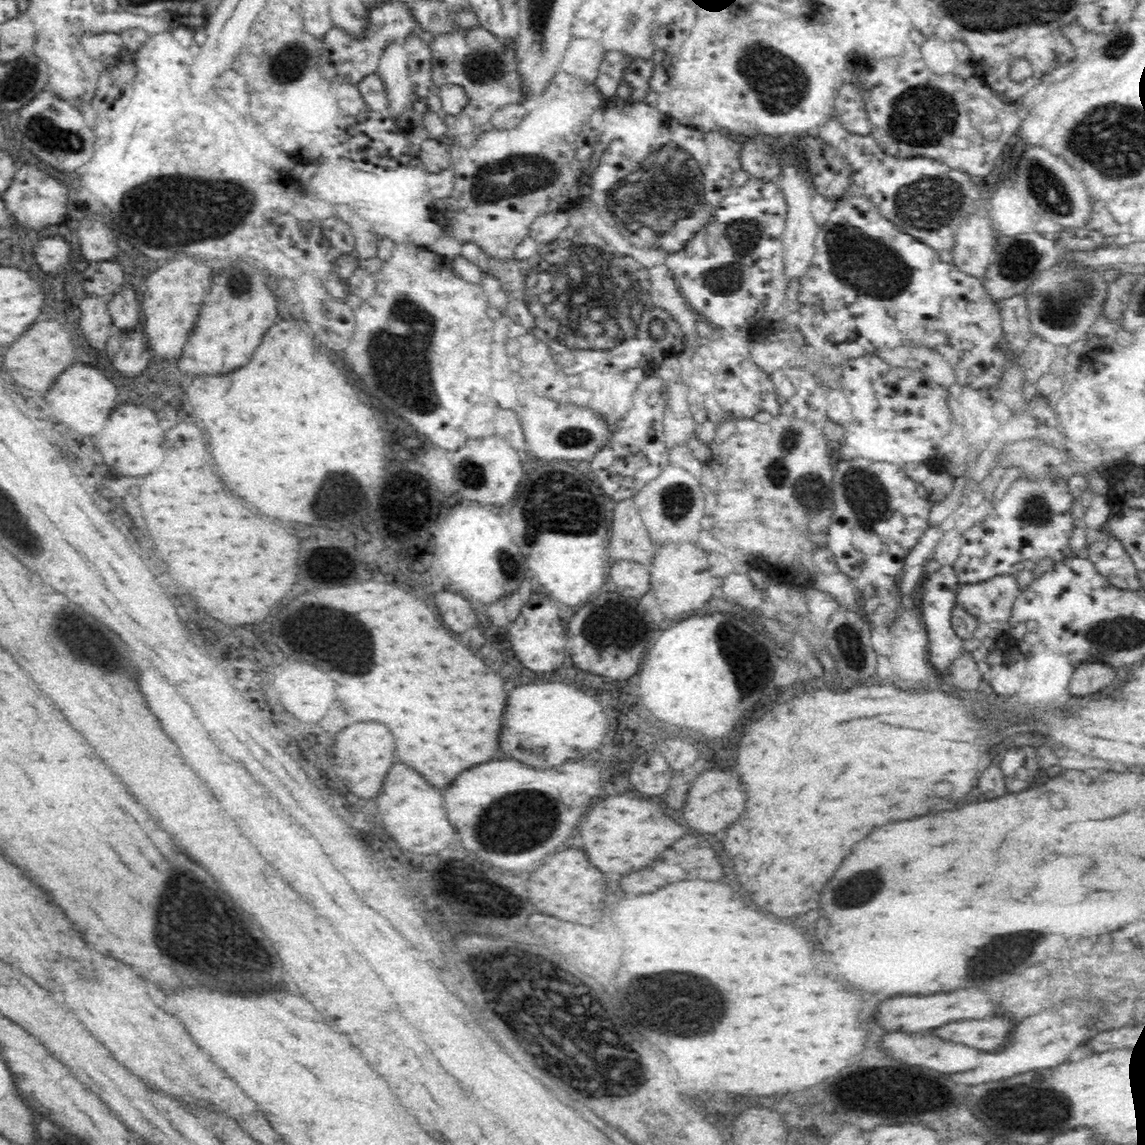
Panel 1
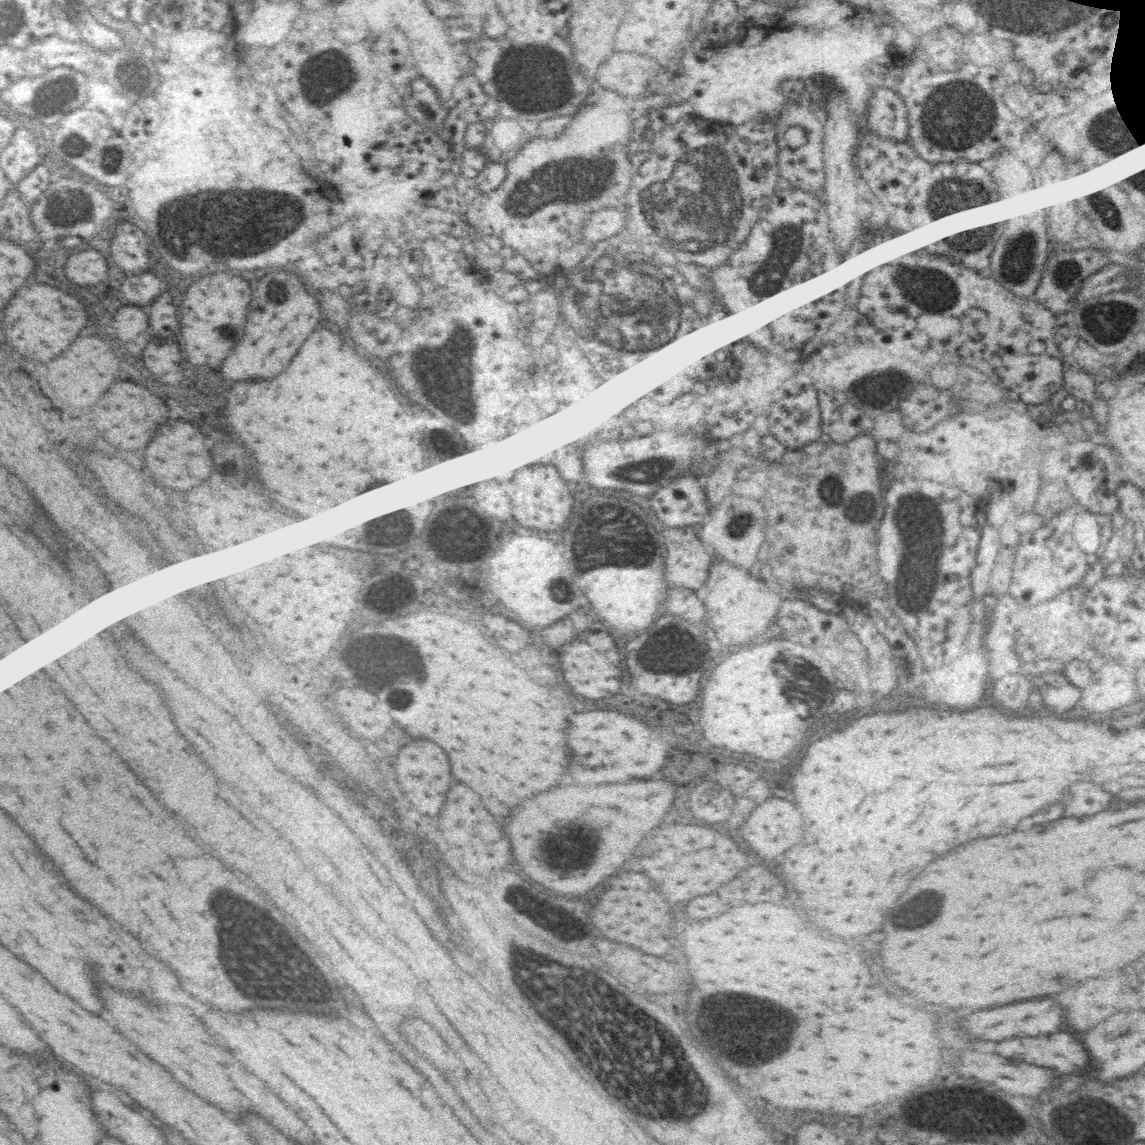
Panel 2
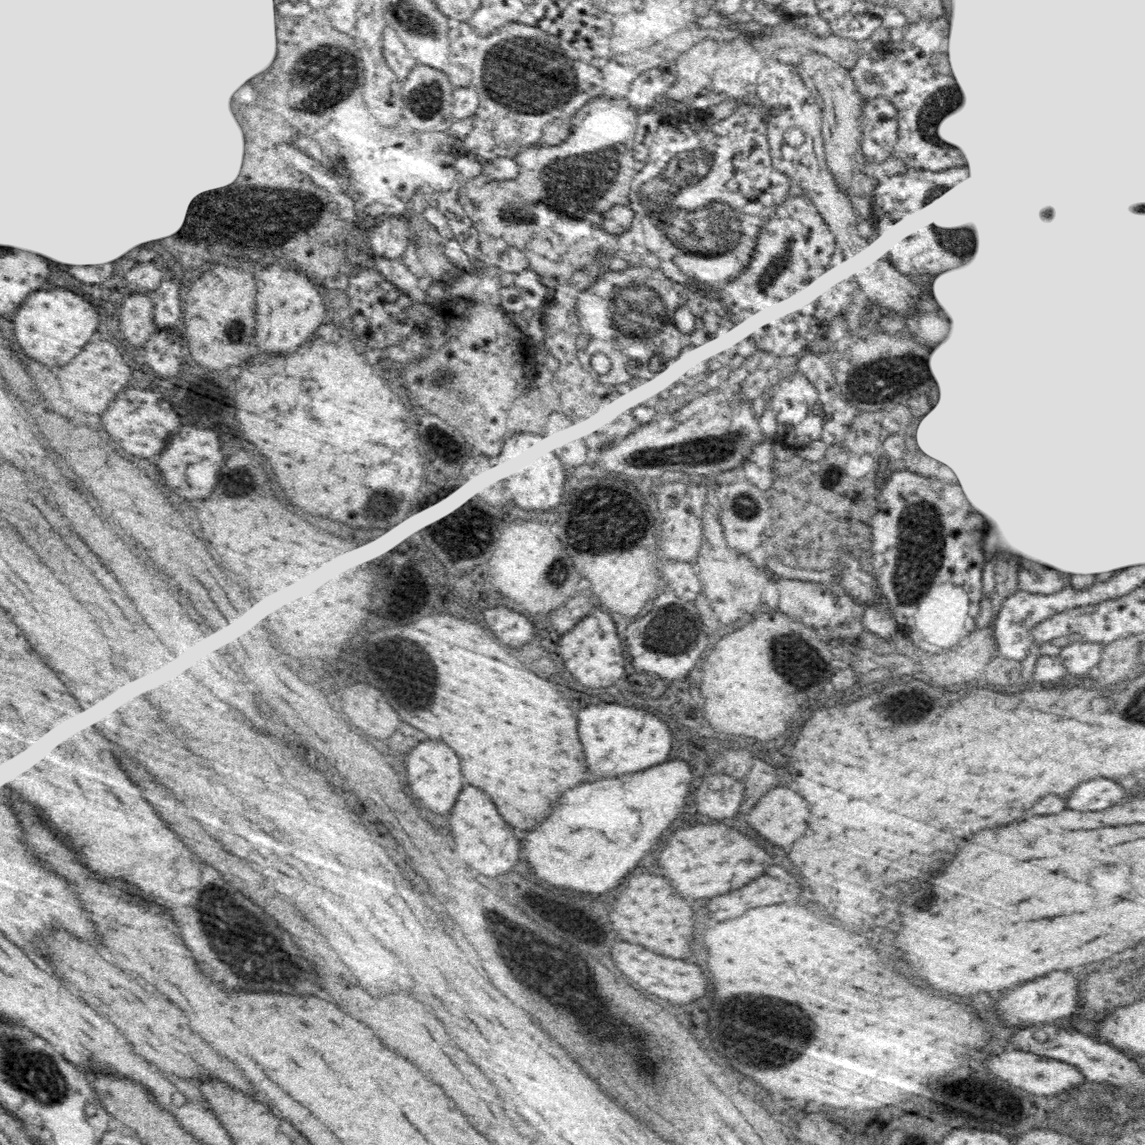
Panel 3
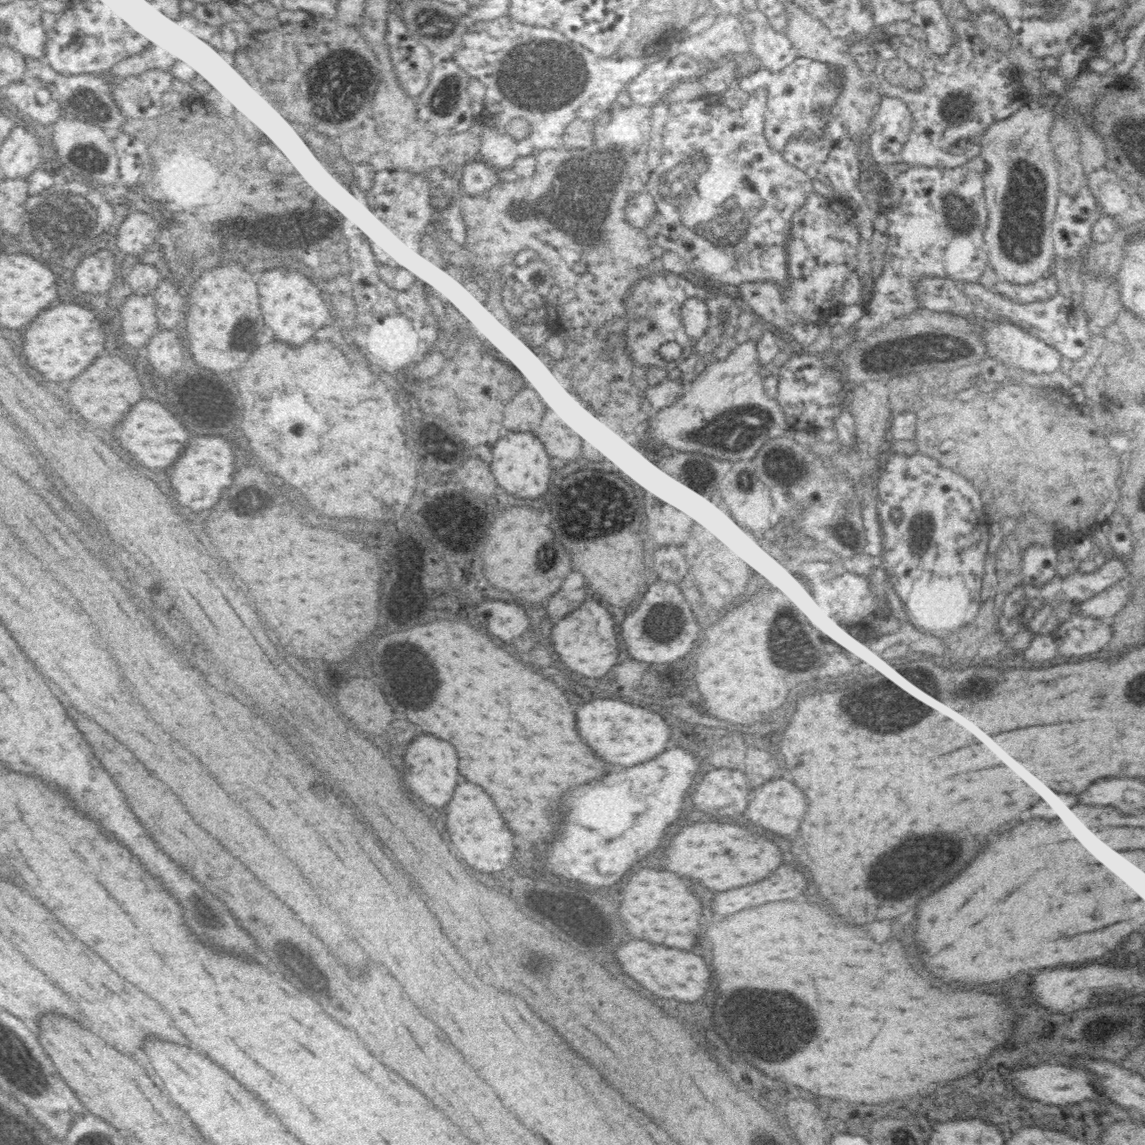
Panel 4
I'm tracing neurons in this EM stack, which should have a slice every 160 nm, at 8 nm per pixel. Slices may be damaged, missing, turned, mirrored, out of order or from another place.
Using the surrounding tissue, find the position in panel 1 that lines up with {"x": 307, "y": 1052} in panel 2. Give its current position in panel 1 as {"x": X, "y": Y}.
{"x": 247, "y": 1025}

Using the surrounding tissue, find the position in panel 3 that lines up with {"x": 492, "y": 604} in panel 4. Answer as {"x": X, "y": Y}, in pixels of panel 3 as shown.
{"x": 502, "y": 603}

